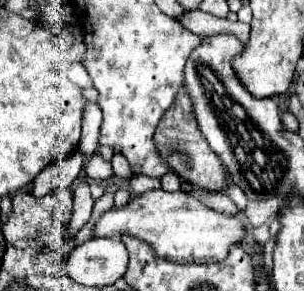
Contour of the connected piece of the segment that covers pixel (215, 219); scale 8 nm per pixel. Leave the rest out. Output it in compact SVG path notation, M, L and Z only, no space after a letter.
M157 188L133 196L131 202L121 208L113 206L103 212L93 226L93 238L121 234L131 234L147 242L161 258L175 262L219 262L227 256L231 244L239 244L245 238L245 228L237 218L207 208L187 192L165 192L163 188Z

